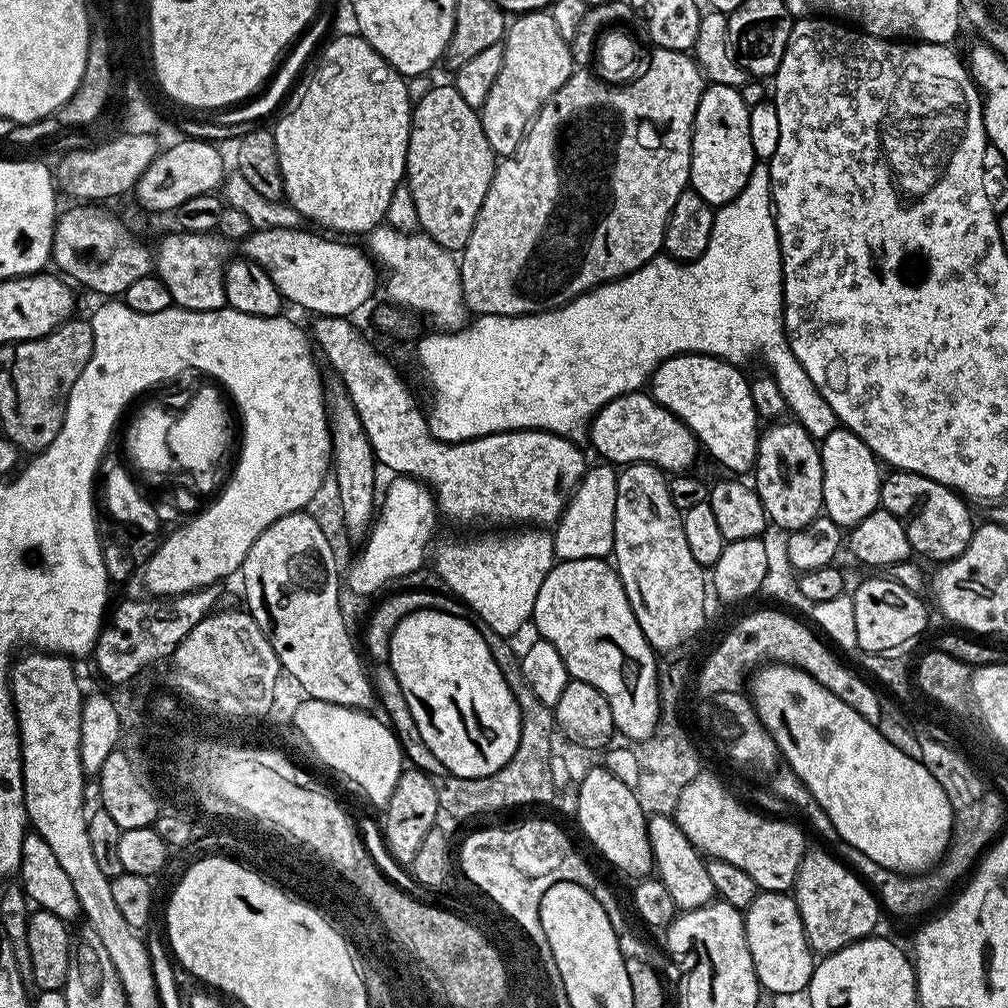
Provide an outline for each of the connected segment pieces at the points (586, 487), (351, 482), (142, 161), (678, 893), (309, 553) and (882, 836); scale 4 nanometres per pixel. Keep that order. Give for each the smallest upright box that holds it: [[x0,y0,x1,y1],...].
[[553,462,617,561],[324,374,378,537],[54,134,158,202],[648,815,717,912],[242,510,374,710],[751,662,952,874]]

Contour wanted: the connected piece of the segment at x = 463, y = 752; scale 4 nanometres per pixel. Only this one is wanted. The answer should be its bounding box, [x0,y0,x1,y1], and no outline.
[386,608,520,778]

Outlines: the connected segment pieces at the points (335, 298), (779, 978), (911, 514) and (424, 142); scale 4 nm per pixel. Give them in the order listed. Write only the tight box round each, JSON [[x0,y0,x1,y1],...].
[[242,227,378,317],[744,891,814,996],[880,470,974,562],[404,83,497,253]]

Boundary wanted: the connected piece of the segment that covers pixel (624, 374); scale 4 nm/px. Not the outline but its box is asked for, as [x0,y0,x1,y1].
[416,162,838,444]

